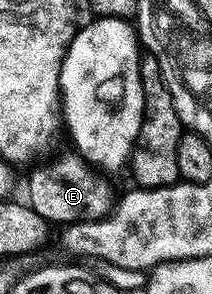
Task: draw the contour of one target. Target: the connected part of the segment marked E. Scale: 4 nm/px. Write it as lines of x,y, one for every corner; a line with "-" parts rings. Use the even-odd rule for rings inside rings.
69,152
65,158
29,176
27,205
50,224
96,222
100,218
107,218
114,209
114,194
112,198
112,186
103,177
107,178
93,169
79,154

